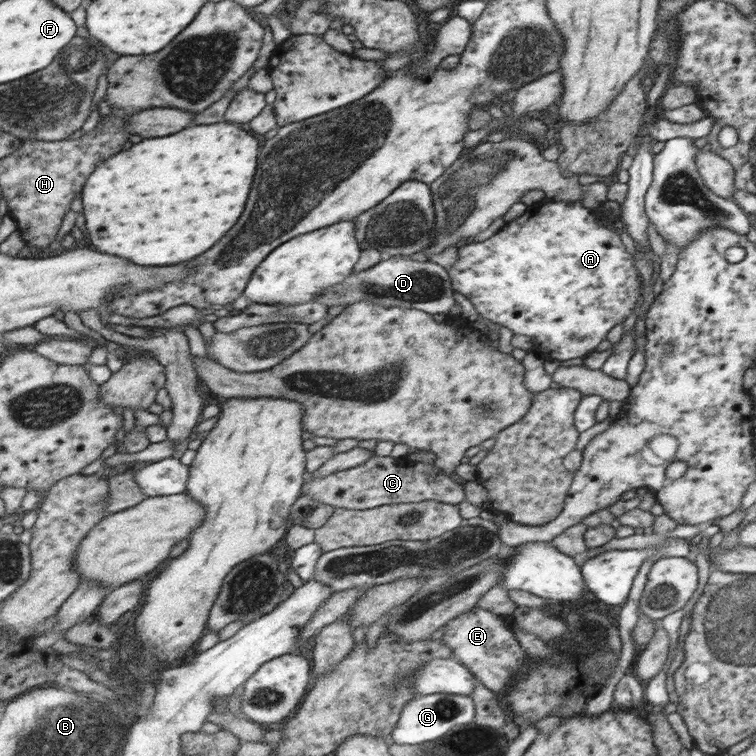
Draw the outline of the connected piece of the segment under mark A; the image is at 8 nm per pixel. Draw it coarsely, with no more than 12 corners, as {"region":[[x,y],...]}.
{"region":[[530,204],[456,248],[450,287],[551,360],[633,312],[605,215]]}

